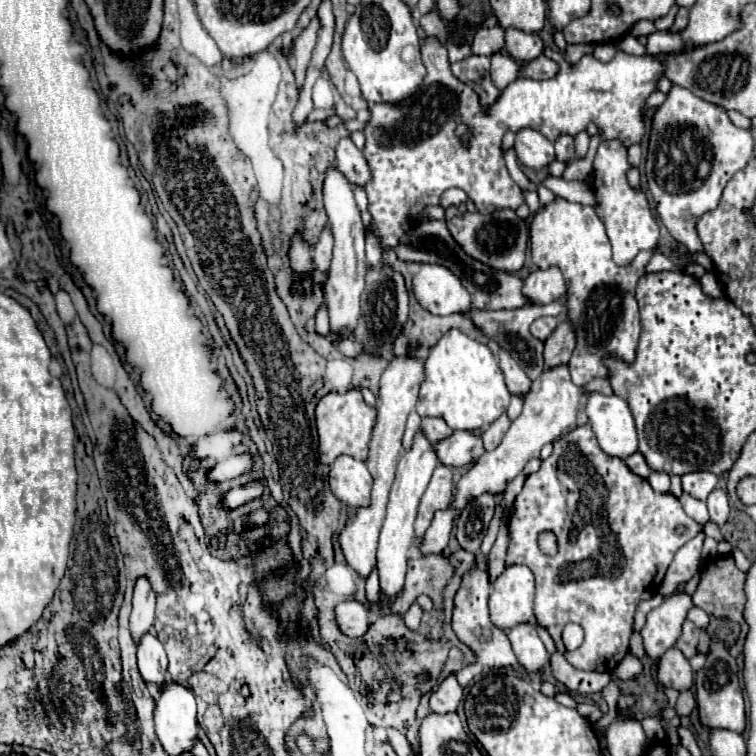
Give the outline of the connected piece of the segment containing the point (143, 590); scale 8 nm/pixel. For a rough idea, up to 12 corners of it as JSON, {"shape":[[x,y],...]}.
{"shape":[[146,576],[134,586],[130,630],[134,640],[154,626],[156,594]]}

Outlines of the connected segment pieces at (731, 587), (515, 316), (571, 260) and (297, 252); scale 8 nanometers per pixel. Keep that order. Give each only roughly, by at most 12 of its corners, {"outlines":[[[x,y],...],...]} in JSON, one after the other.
{"outlines":[[[718,556],[704,566],[692,596],[698,608],[716,618],[740,622],[730,648],[742,652],[746,574],[734,558]],[[546,308],[470,310],[472,324],[534,380],[542,342],[528,328]],[[556,198],[530,224],[534,264],[558,266],[576,332],[572,382],[632,364],[634,288],[596,210]],[[300,240],[292,242],[290,264],[298,274],[314,272],[312,250]]]}

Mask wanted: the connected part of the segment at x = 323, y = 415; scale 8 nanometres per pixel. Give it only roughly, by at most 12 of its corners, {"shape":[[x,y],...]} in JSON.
{"shape":[[360,390],[316,404],[318,452],[368,458],[376,408]]}

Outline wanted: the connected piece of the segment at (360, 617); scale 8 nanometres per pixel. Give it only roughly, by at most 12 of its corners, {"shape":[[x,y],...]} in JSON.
{"shape":[[348,600],[336,606],[336,624],[350,638],[368,630],[364,604]]}

